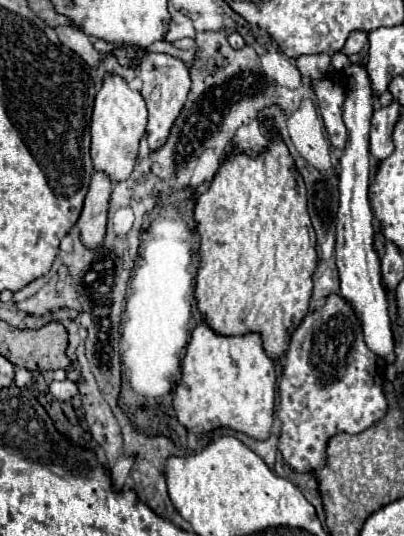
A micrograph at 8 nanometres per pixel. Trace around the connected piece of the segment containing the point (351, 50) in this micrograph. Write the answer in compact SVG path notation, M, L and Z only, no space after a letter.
M351 32L351 36L347 38L341 52L347 56L355 56L365 44L367 44L367 32Z

